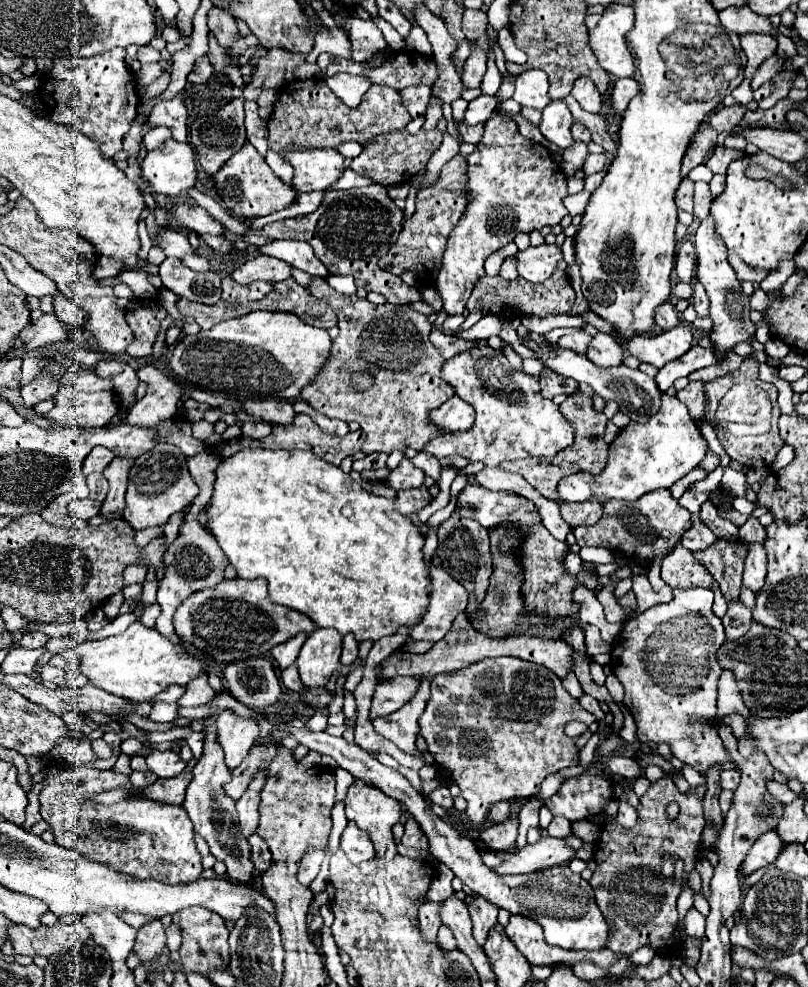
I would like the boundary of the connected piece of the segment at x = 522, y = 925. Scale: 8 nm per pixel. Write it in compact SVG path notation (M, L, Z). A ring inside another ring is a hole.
M513 914L509 924L505 926L507 936L513 940L513 944L517 946L517 950L531 962L537 966L551 966L555 962L569 962L575 964L579 962L579 952L569 952L563 948L555 948L551 944L545 942L543 938L543 926L539 926L535 920L521 916L521 914Z

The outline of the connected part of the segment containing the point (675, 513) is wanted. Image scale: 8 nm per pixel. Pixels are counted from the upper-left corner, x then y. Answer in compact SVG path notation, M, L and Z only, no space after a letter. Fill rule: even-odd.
M659 488L653 492L643 494L643 498L637 498L635 502L605 502L605 512L601 516L601 520L591 526L591 528L575 528L573 534L577 538L579 546L603 546L619 556L623 556L627 562L653 562L659 554L669 554L673 550L673 546L681 544L681 536L693 526L691 522L691 512L687 512L687 508L683 508L673 496L669 488Z

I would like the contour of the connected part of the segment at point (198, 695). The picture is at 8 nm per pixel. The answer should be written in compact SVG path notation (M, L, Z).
M203 672L199 678L195 678L195 682L187 684L187 692L181 696L179 706L203 706L213 698L213 694L215 692L207 682L207 672Z

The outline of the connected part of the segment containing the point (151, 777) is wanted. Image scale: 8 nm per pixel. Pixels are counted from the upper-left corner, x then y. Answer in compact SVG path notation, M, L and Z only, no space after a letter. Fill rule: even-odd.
M133 771L129 776L131 783L136 787L145 787L157 780L157 776L151 772Z

